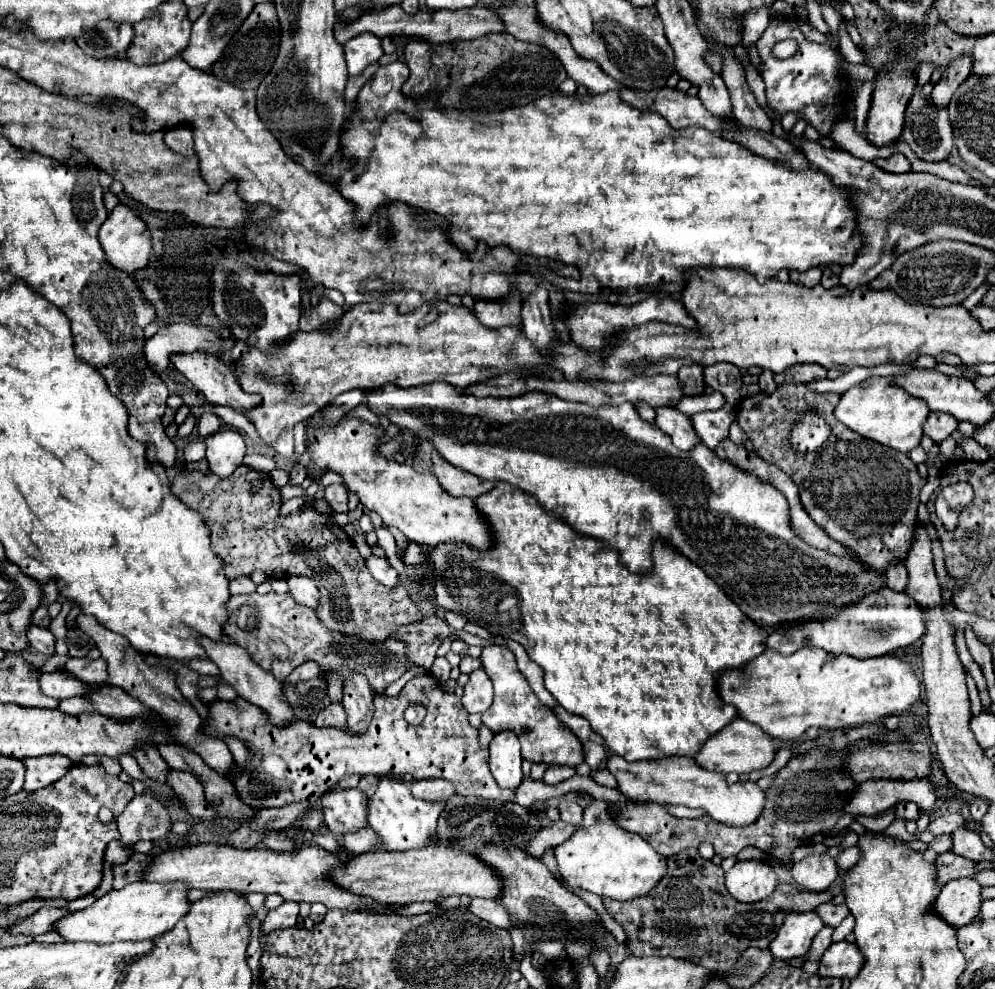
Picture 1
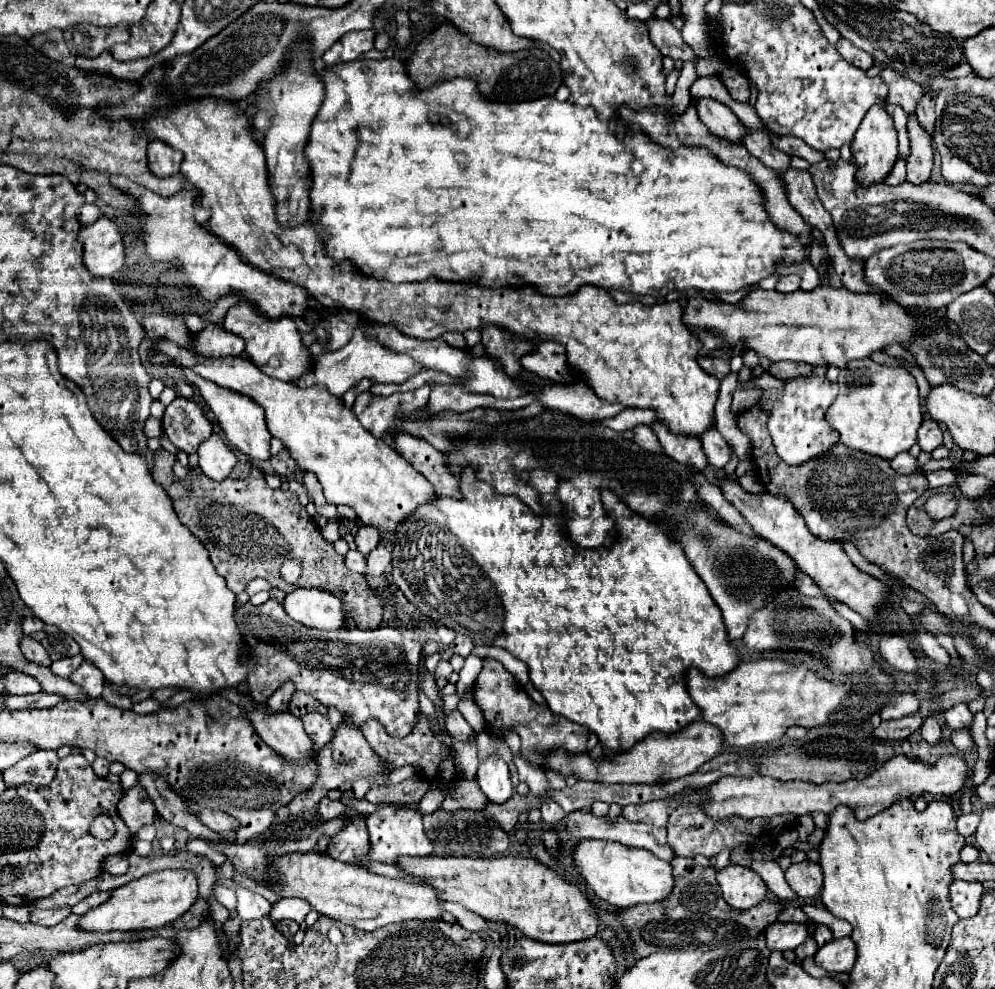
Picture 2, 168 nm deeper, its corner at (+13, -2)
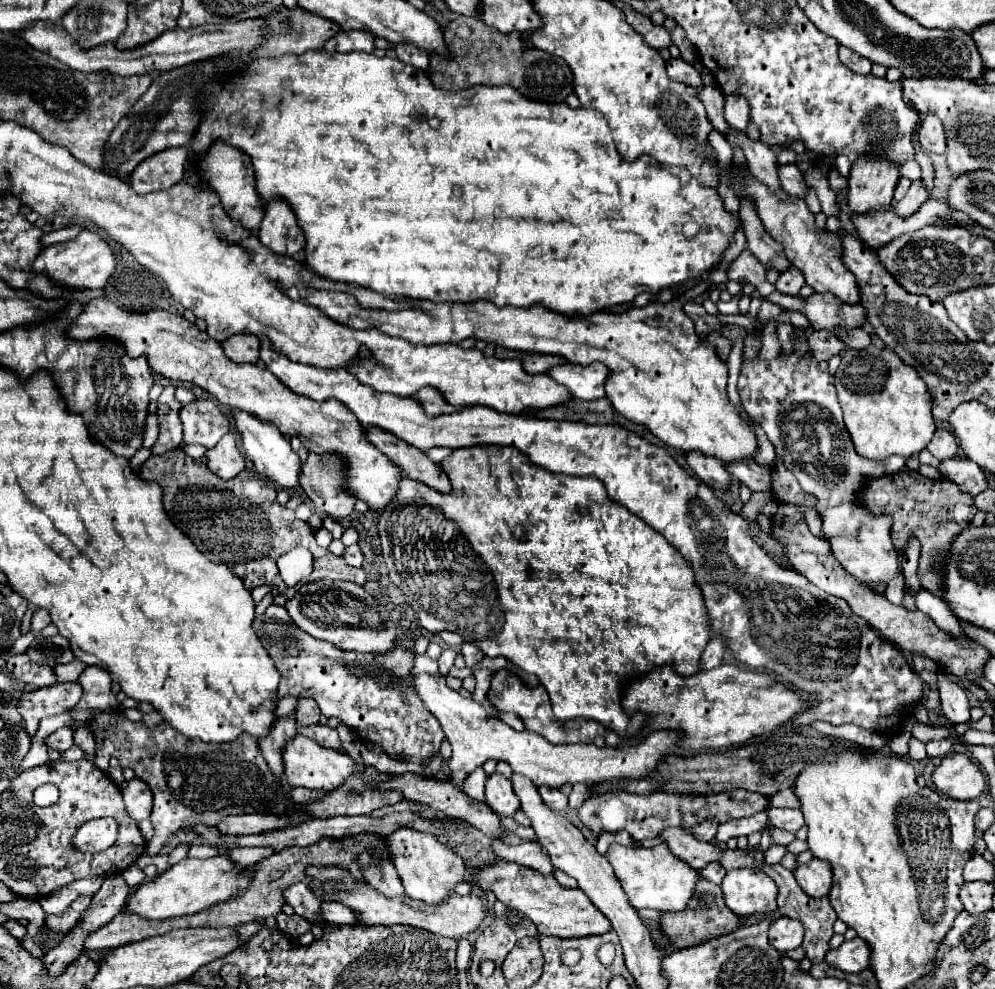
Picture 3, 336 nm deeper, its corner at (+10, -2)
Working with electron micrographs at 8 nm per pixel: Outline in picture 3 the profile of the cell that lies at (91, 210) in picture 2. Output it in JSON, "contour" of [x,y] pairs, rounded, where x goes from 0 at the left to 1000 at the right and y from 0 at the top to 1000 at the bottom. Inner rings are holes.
{"contour":[[[80,228],[64,230],[64,232],[58,232],[58,234],[46,236],[46,238],[42,238],[42,250],[48,250],[52,246],[62,246],[62,244],[68,244],[68,242],[74,242],[78,236],[80,236]]]}

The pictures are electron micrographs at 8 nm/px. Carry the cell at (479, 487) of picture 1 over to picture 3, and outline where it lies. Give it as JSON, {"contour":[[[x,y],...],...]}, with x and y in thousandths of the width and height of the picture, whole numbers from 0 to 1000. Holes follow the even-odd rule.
{"contour":[[[368,432],[366,440],[380,456],[384,456],[396,470],[400,470],[404,474],[406,482],[426,488],[442,498],[448,498],[454,494],[452,484],[448,482],[448,478],[444,478],[442,470],[434,468],[432,462],[426,460],[422,454],[408,450],[408,446],[404,446],[404,444],[396,442],[394,438],[380,434],[380,432]]]}

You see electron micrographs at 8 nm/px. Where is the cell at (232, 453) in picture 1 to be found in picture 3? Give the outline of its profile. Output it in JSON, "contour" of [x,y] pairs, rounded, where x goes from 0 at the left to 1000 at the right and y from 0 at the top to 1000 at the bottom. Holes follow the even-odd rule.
{"contour":[[[233,438],[225,440],[217,452],[209,456],[211,476],[223,484],[235,484],[247,472],[247,464],[241,458],[237,442]]]}

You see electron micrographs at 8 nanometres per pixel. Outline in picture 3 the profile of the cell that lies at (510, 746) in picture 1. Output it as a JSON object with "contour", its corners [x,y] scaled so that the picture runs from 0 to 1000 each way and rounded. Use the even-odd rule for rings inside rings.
{"contour":[[[501,782],[488,790],[488,812],[503,826],[515,826],[523,818],[513,790]]]}

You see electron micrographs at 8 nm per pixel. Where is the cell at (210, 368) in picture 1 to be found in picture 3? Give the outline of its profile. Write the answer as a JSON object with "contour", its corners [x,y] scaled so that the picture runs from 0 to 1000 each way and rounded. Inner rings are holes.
{"contour":[[[235,418],[235,424],[237,424],[237,432],[239,432],[241,440],[243,440],[247,460],[255,468],[257,476],[263,482],[267,482],[269,486],[277,488],[275,490],[277,494],[304,496],[304,490],[299,488],[302,486],[302,464],[293,456],[293,452],[287,446],[287,442],[283,442],[283,438],[279,438],[279,434],[275,434],[275,430],[263,430],[263,426],[251,422],[249,418]]]}

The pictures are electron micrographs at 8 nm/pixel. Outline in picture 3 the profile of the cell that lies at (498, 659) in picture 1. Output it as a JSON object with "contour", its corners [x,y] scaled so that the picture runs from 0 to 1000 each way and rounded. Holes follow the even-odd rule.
{"contour":[[[501,678],[494,685],[494,693],[490,699],[490,709],[501,717],[501,719],[513,719],[519,721],[525,729],[527,735],[531,739],[537,739],[541,743],[545,743],[549,749],[553,751],[595,751],[599,743],[607,741],[607,733],[603,733],[601,729],[589,727],[589,725],[581,725],[581,727],[571,727],[567,731],[563,731],[557,721],[555,721],[555,713],[553,713],[553,705],[549,701],[549,697],[545,693],[541,695],[531,695],[527,693],[521,683],[517,683],[515,678]]]}

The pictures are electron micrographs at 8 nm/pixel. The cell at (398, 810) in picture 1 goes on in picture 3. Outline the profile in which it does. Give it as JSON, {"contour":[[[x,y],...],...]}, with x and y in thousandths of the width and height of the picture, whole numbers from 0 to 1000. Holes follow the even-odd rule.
{"contour":[[[404,836],[390,844],[390,858],[394,862],[396,877],[406,893],[408,905],[420,911],[426,911],[430,915],[442,915],[454,901],[456,895],[466,891],[468,875],[464,867],[450,854],[442,852],[432,842],[422,842],[410,836]]]}

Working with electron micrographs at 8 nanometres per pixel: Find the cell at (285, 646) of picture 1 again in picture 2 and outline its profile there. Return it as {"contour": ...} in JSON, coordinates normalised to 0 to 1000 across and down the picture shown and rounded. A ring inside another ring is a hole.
{"contour":[[[276,606],[266,608],[264,612],[246,610],[236,614],[236,628],[242,634],[240,640],[246,646],[254,678],[248,683],[248,695],[256,709],[268,709],[270,703],[284,693],[284,689],[296,689],[298,699],[307,699],[315,703],[325,713],[335,713],[343,721],[351,723],[359,733],[365,733],[367,727],[377,725],[395,745],[407,745],[413,741],[417,733],[417,723],[421,719],[419,707],[419,680],[423,674],[423,650],[411,638],[401,638],[397,634],[381,634],[377,638],[361,638],[361,636],[343,636],[343,638],[325,638],[317,634],[307,634],[294,628],[284,612]]]}

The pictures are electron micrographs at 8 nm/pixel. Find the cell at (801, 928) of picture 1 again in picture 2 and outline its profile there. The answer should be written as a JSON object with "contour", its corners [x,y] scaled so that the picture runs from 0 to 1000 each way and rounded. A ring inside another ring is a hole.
{"contour":[[[777,933],[771,937],[769,941],[769,949],[771,949],[771,958],[775,962],[799,962],[809,949],[811,949],[813,941],[811,935],[807,933]]]}

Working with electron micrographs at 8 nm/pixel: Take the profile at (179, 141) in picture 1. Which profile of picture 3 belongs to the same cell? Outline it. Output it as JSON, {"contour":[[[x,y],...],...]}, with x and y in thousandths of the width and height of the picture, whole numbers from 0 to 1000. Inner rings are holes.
{"contour":[[[187,149],[167,151],[163,155],[157,155],[155,159],[149,159],[147,163],[143,163],[143,167],[139,167],[139,171],[135,171],[135,175],[131,175],[131,189],[139,197],[171,191],[185,181],[187,167]]]}

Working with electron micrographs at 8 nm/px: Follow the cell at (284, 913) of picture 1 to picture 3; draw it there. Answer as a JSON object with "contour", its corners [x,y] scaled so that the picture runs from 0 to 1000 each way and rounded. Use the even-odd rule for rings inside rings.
{"contour":[[[326,911],[324,923],[328,923],[328,931],[338,935],[364,935],[362,927],[352,917],[338,911]]]}

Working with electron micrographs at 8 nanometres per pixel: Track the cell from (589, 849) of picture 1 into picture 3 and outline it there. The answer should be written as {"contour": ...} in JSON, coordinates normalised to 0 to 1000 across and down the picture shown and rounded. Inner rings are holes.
{"contour":[[[615,854],[609,869],[617,877],[621,891],[625,893],[633,913],[639,919],[661,919],[661,921],[687,921],[693,907],[704,891],[704,881],[693,877],[689,871],[677,867],[669,854],[661,856],[627,856]]]}

